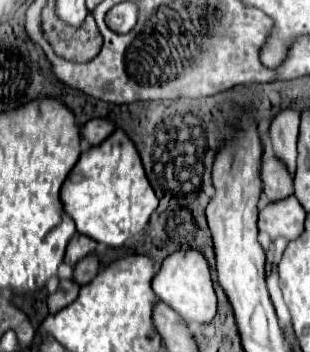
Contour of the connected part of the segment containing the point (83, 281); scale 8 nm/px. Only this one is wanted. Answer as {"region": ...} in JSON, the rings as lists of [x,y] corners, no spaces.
{"region":[[[87,255],[79,261],[79,265],[73,267],[73,279],[79,285],[87,285],[87,281],[91,281],[97,271],[99,271],[99,259],[95,255]]]}

